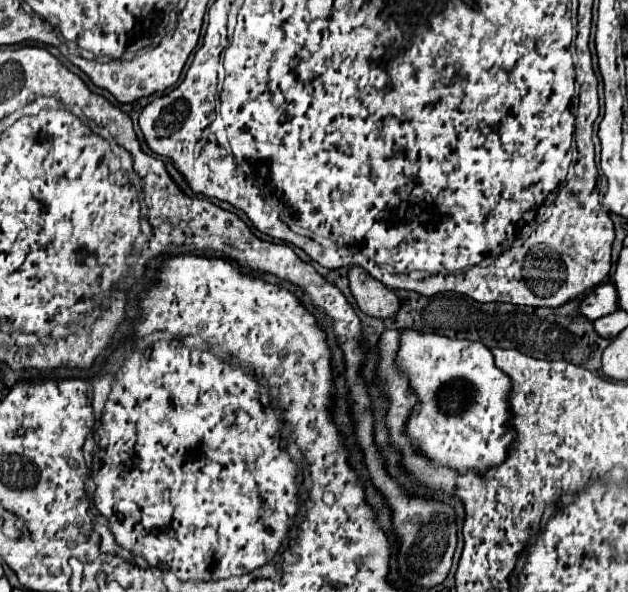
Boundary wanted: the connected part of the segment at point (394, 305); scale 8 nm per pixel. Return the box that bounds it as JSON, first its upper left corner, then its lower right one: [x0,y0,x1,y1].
[348,267,398,319]

